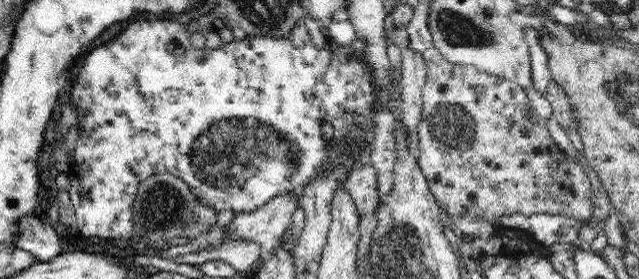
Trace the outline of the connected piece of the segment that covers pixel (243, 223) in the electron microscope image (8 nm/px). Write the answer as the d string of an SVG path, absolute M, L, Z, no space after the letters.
M281 190L255 210L238 213L233 222L227 226L230 232L227 240L246 238L273 252L277 240L292 222L298 198L299 194L294 190Z

